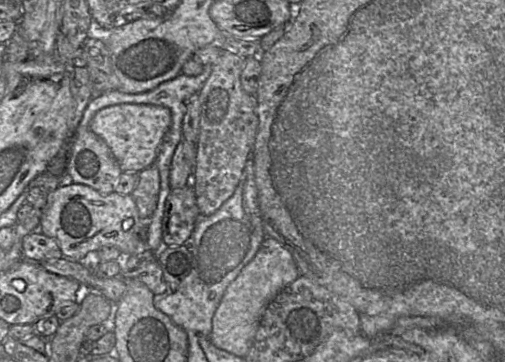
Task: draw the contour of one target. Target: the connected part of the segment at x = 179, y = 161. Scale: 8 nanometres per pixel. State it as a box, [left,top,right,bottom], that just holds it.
[170,140,197,188]

